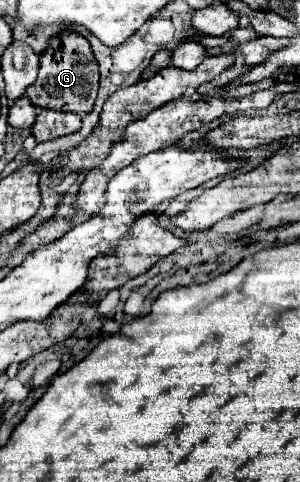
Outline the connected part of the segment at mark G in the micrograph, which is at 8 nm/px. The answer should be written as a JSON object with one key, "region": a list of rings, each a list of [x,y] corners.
{"region":[[[65,30],[49,42],[49,48],[41,54],[41,68],[37,80],[27,88],[27,96],[33,106],[87,114],[93,110],[99,88],[99,66],[93,56],[91,44],[77,32]]]}

